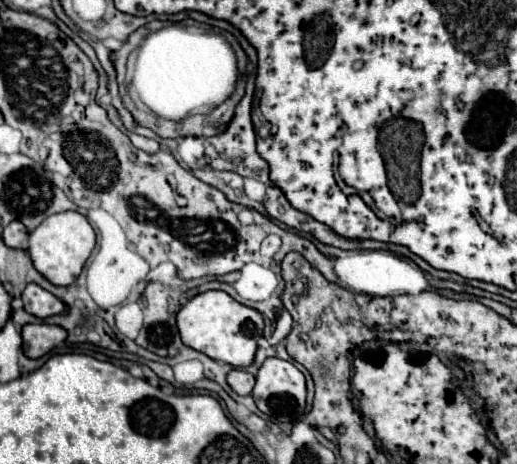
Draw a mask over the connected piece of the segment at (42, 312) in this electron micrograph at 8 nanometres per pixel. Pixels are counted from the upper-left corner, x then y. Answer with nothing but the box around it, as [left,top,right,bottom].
[23,283,65,317]

